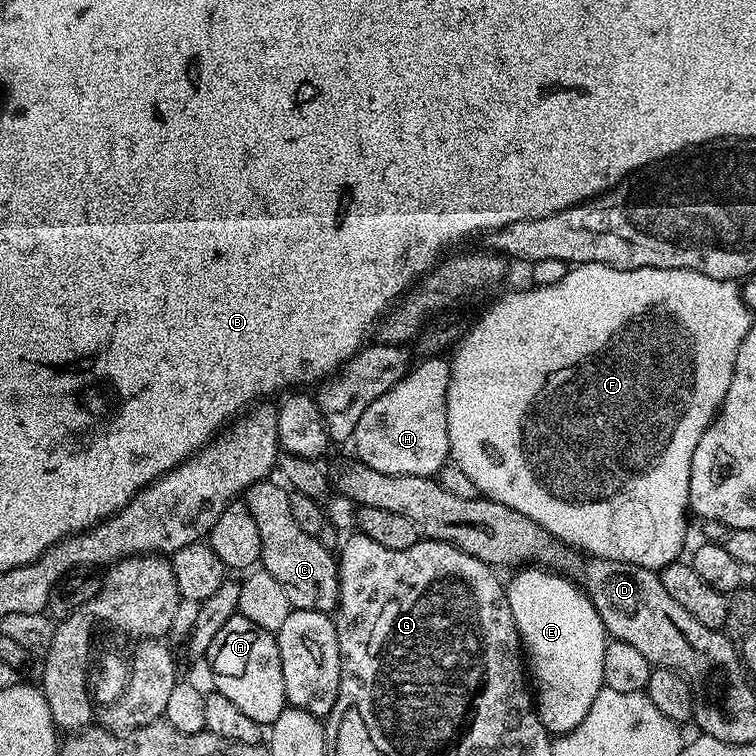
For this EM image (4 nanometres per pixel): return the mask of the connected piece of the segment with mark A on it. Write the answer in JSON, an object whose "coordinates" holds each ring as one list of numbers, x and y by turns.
{"coordinates":[[239,614,231,616,222,630,218,630,207,660,212,671,211,687,226,694,238,710,245,712,246,718,254,718,254,722,271,726,278,714,282,714,288,699,286,682,282,682,282,658,278,654,278,642,273,633,262,626,254,626,250,618]]}

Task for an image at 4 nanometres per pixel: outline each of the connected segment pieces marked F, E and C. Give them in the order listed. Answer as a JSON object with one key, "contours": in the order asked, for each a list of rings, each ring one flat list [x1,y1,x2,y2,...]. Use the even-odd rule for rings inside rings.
{"contours":[[[605,264,569,267,566,278,562,278,562,288,557,284,548,286,548,306,532,306,532,316,514,316,516,328,504,328,502,320,500,324,496,322,500,328,490,328,488,319,488,336,495,335,497,343,484,344,480,352,488,352,488,356,504,356,500,364,480,368,480,372,488,372,488,384,492,384,492,388,476,388,476,332,472,327,467,329,472,335,472,340,465,340,468,348,457,347,450,360,451,364,460,364,460,372,464,372,464,364,468,364,468,378,458,378,458,372,452,372,450,378,448,451,451,463,457,464,468,475,481,497,502,502,502,506,510,506,510,510,518,510,518,514,530,518,563,544,576,550,585,548,588,551,585,553,592,558,607,558,653,570,665,568,681,559,684,531,688,528,684,515,690,512,688,495,694,450,698,450,698,438,702,438,712,424,706,420,716,418,716,414,710,412,716,412,716,402,724,402,730,390,738,350,754,322,753,309,744,301,741,285,737,281,706,278,706,274,698,274,694,270,690,270,690,274,694,274,686,278,686,288,690,288,686,298,690,302,690,314,676,316,672,300,680,300,680,268,635,268,627,272,624,268,611,268],[500,330,504,330,505,340,502,342]],[[524,566,517,572,520,573,513,578,512,585,510,583,507,585,506,595,514,618,514,626,520,632,522,648,527,653,526,660,534,677,536,712,549,734,567,734,580,725,582,718,586,718,594,698,604,687,602,674,602,658,606,643,604,623,591,597,575,579,552,570,545,570,540,566]],[[271,479,260,480,250,486,242,497,242,503,250,510,254,522,258,522,258,534,262,538,259,563,263,571,282,582,282,590,286,590,286,598,290,598,293,608,335,613,340,602,340,569,337,557,328,552,312,532,308,533,296,521,296,516,292,513,293,497,289,489,279,488,272,483]]]}

